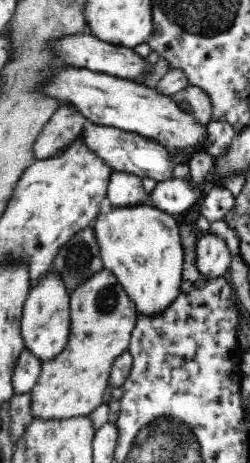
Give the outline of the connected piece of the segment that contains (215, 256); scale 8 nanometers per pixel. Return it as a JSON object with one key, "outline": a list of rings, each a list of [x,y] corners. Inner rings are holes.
{"outline":[[[203,229],[197,244],[197,265],[199,271],[209,279],[228,273],[233,254],[224,239]]]}

